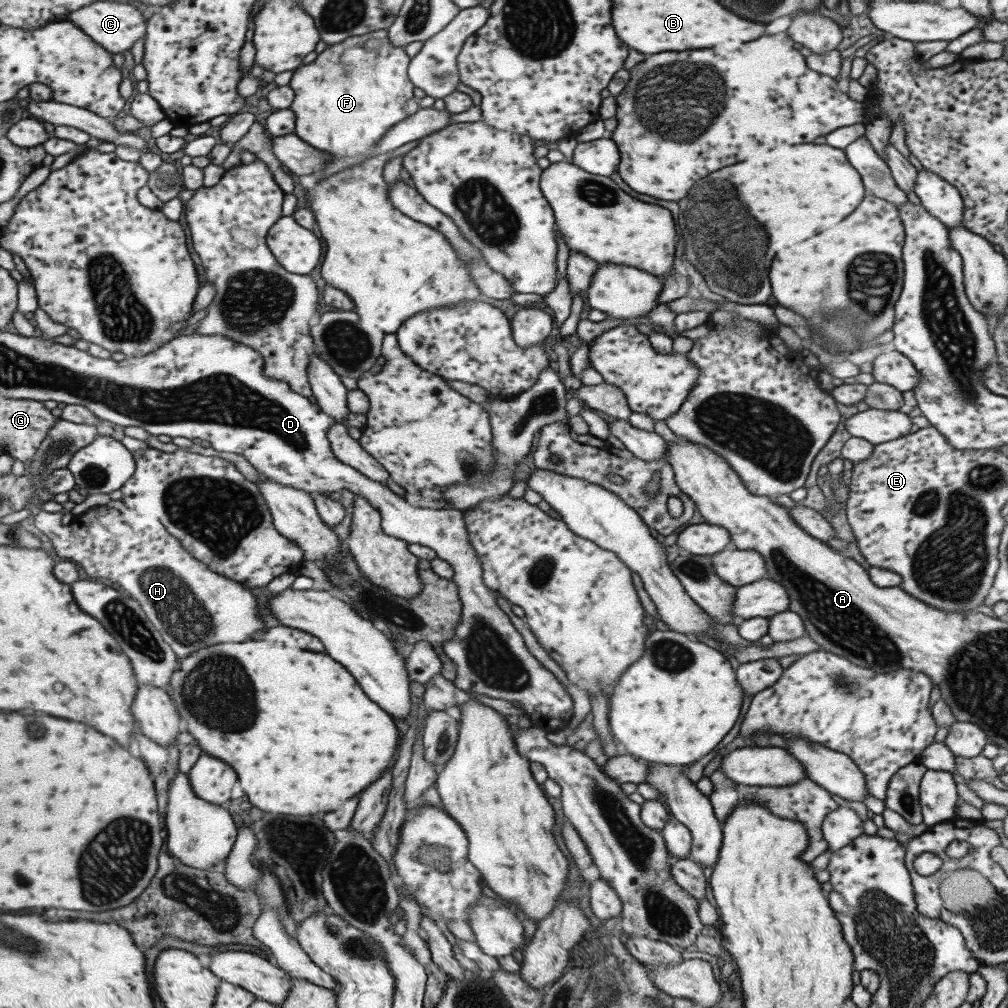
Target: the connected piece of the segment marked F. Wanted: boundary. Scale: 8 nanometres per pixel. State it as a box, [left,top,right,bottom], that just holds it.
[287,29,418,182]

